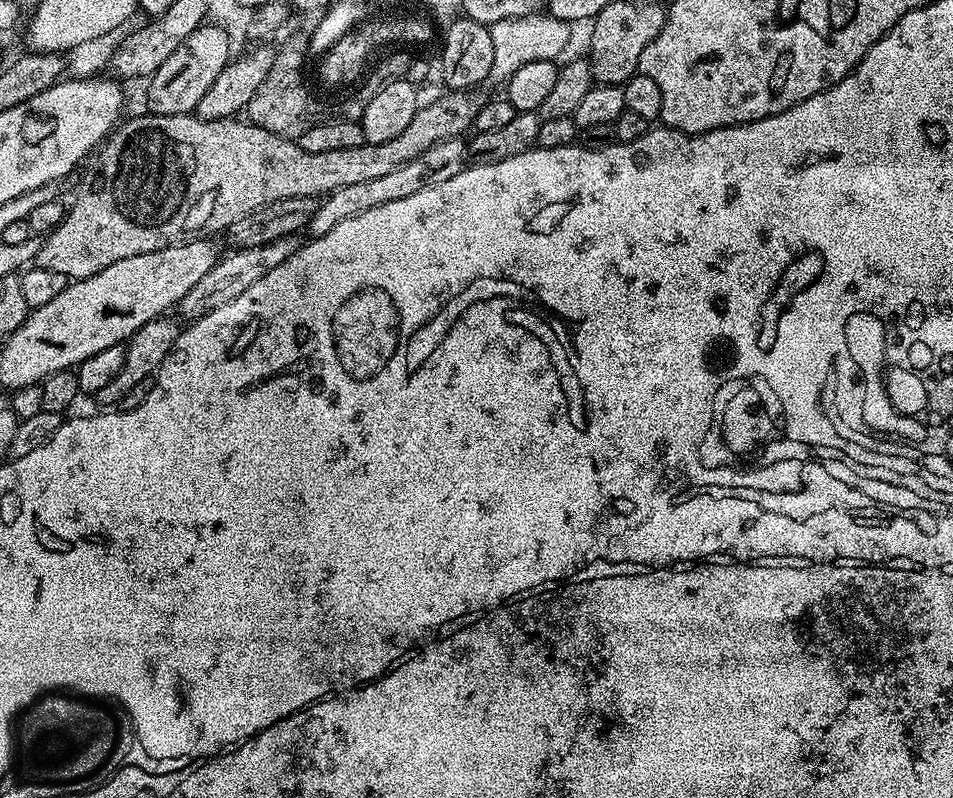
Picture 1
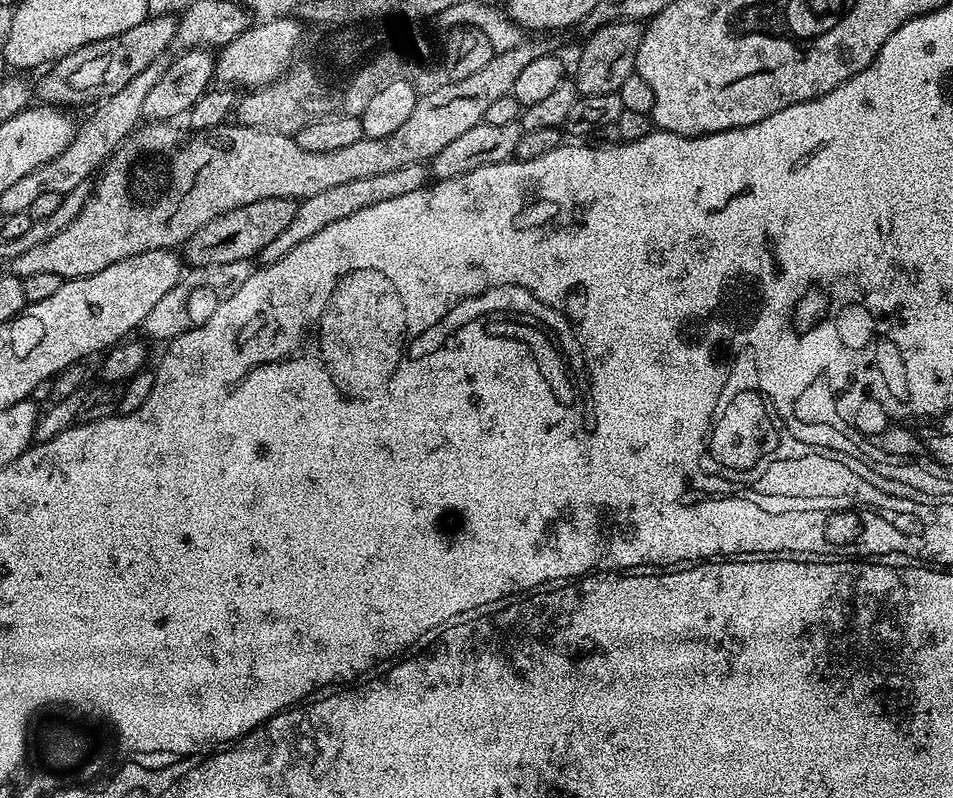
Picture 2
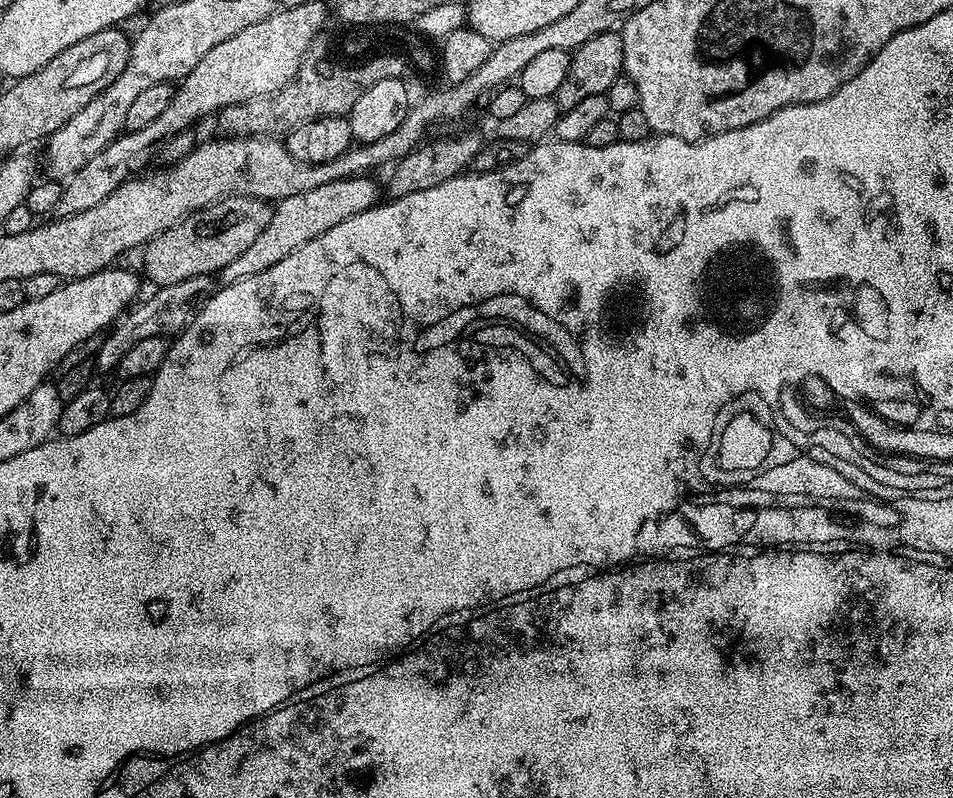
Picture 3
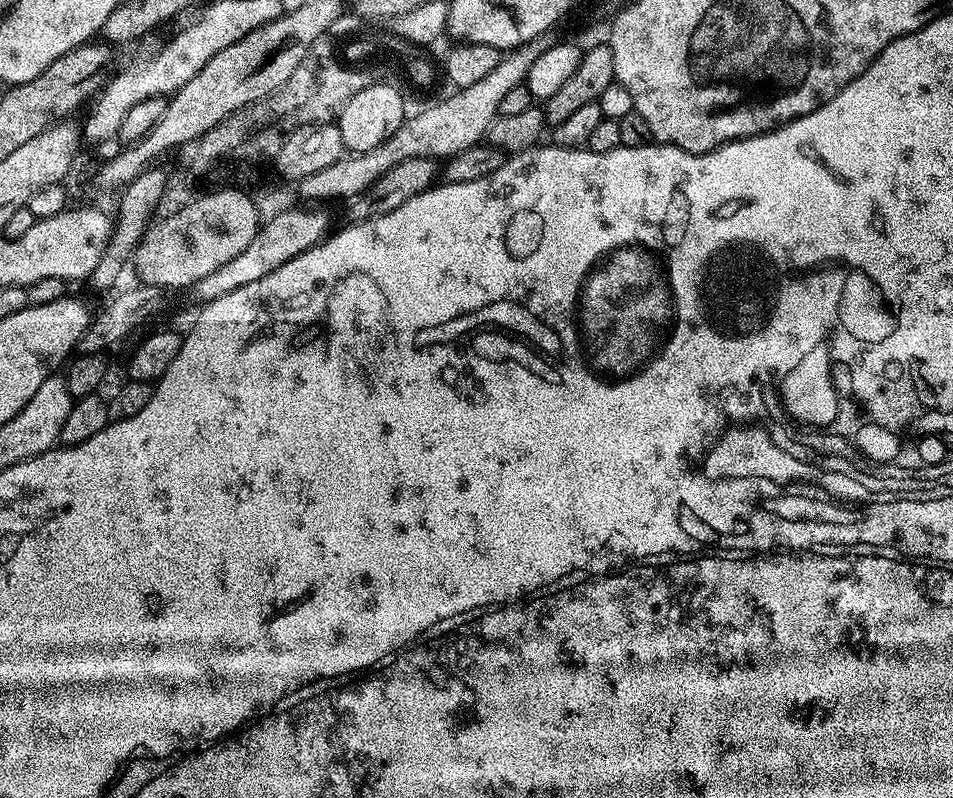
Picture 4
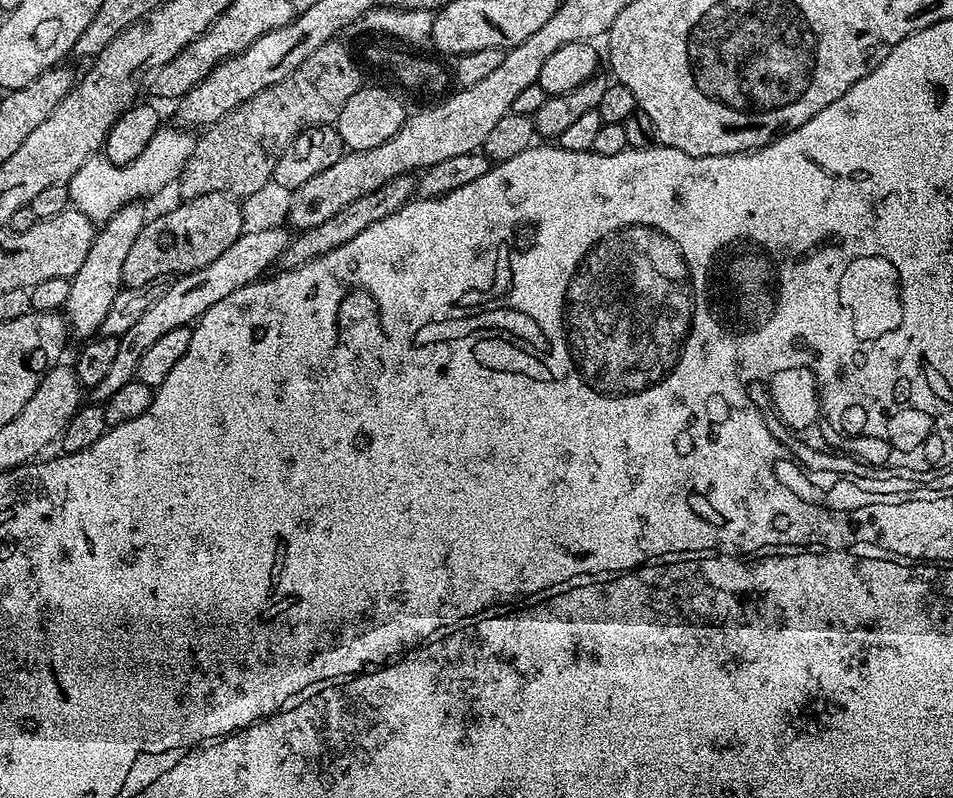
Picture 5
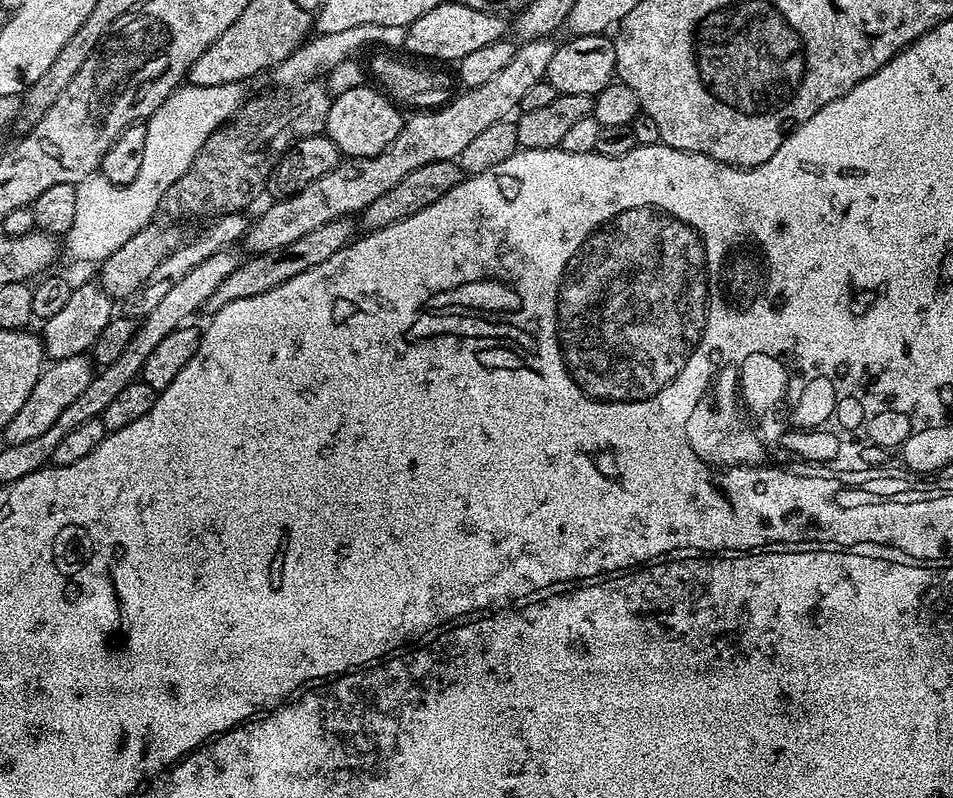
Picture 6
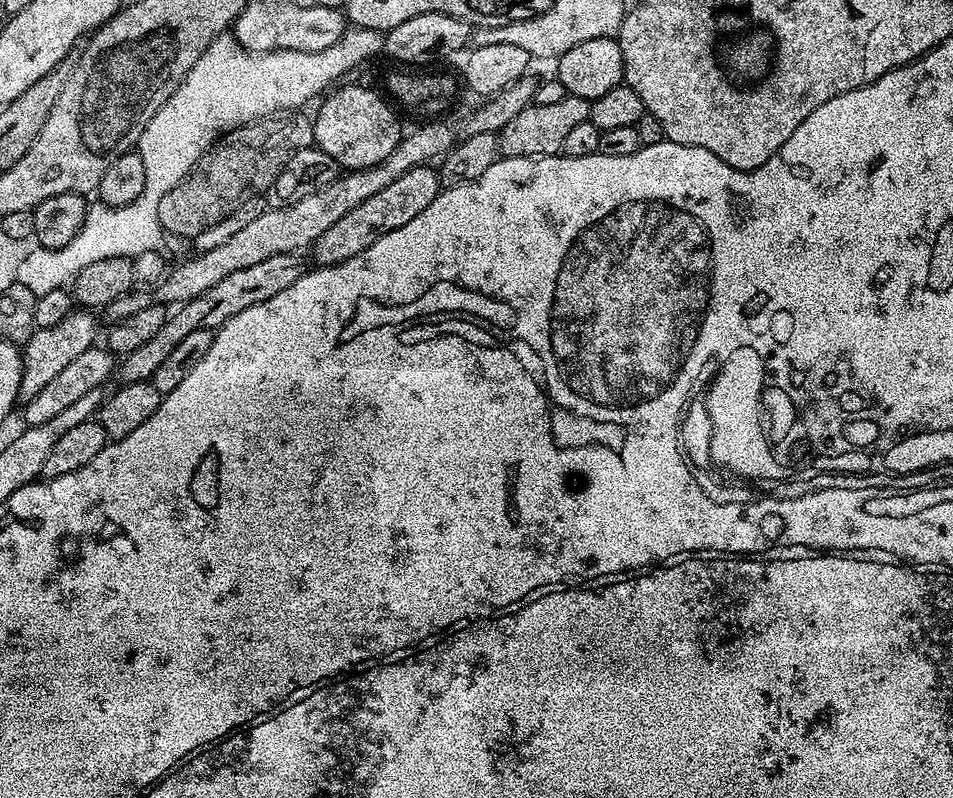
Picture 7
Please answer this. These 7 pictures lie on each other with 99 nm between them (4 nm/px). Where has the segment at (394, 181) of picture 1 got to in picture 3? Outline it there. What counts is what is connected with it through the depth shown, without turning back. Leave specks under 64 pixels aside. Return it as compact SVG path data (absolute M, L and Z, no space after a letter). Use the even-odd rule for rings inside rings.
M371 175L351 176L334 182L326 182L326 186L316 186L314 190L306 190L302 194L294 194L290 198L279 201L272 209L270 226L254 238L250 250L240 254L218 274L224 284L233 284L236 280L245 280L254 274L262 274L262 270L270 270L270 266L278 266L282 258L294 254L298 246L306 246L314 238L326 234L338 222L346 222L346 218L354 218L354 214L362 214L375 208L381 199L380 188L372 181Z

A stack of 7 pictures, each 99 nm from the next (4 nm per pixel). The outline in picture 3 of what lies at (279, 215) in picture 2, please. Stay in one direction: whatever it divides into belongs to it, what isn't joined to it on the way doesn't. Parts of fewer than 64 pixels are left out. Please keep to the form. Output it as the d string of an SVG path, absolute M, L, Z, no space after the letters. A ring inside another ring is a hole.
M232 196L228 200L220 200L209 208L195 212L181 224L176 224L175 227L143 245L145 272L143 275L145 277L148 275L153 280L153 285L165 288L174 286L174 282L186 282L186 278L219 274L226 266L230 266L230 262L234 262L234 258L238 258L240 254L246 254L246 250L250 250L250 246L253 245L254 238L258 238L258 234L262 234L262 230L270 226L272 209L273 205L266 200L255 200L249 196Z

